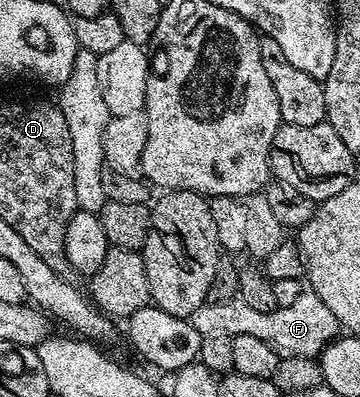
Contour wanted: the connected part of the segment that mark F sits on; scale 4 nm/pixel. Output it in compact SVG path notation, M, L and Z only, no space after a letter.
M311 291L298 295L290 307L273 307L269 310L255 309L239 299L222 303L207 300L202 307L198 307L198 311L192 313L190 320L192 326L204 337L254 335L262 339L262 343L270 343L279 357L319 358L324 348L336 340L342 329L334 311L330 311L320 296Z

